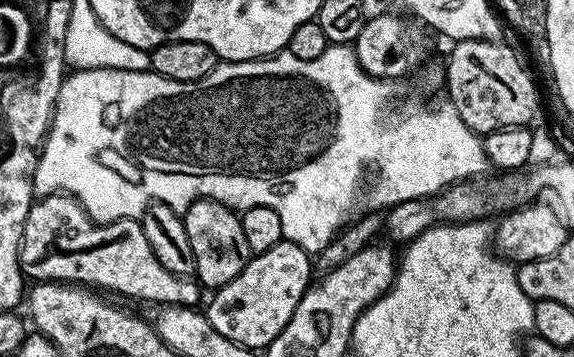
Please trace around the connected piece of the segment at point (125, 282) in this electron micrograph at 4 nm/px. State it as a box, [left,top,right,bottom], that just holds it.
[19,194,200,308]

